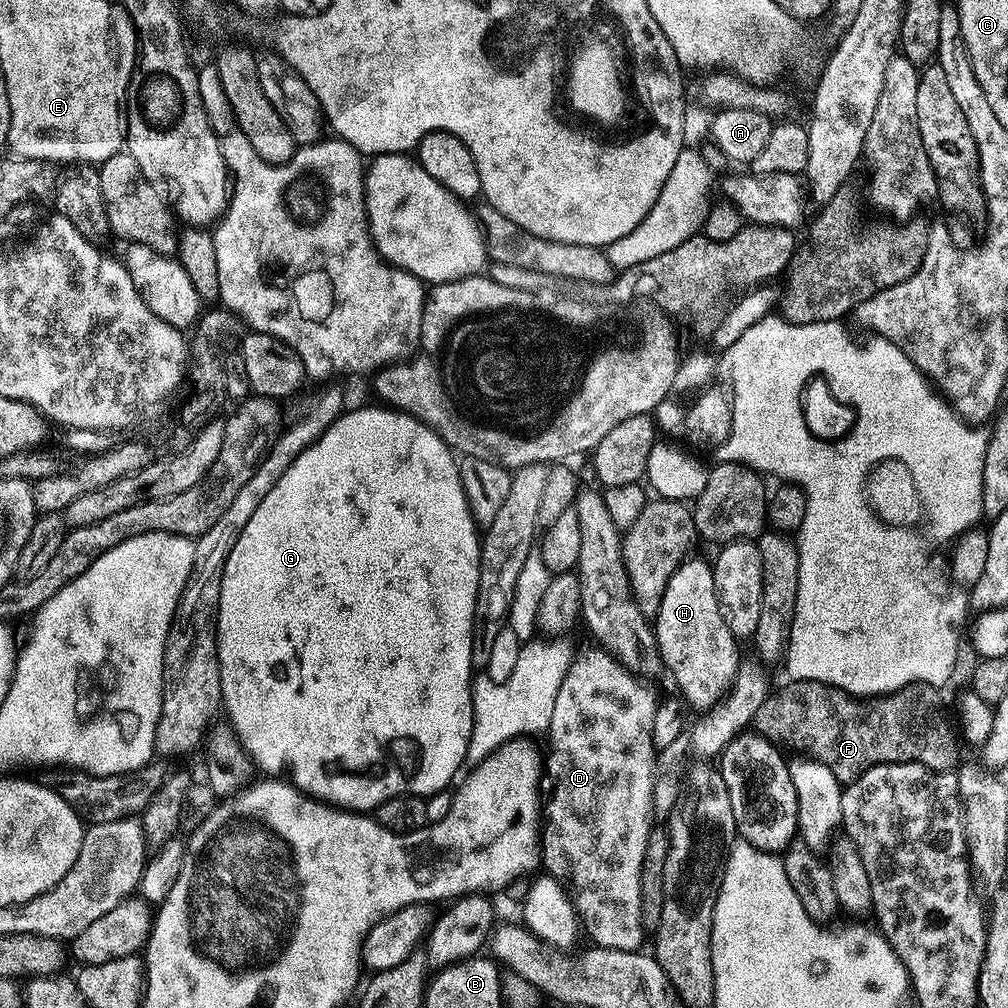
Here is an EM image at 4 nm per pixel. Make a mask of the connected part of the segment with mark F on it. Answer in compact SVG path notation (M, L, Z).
M809 680L789 683L789 688L781 692L773 691L768 701L758 710L754 721L755 731L770 741L781 745L793 744L801 748L801 753L811 759L822 762L832 771L834 778L842 782L851 782L860 777L863 772L879 764L921 764L935 772L953 771L961 763L961 741L957 729L948 721L944 708L940 705L940 696L935 687L930 684L909 684L896 692L889 692L879 698L868 698L865 704L859 704L859 699L830 684L818 684Z

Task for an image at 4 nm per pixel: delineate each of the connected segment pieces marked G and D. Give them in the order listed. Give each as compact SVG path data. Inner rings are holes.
M379 406L380 408L356 408L345 411L338 417L336 423L330 425L322 435L318 437L315 444L310 445L278 478L276 485L262 498L258 510L250 522L246 522L246 530L238 534L238 542L234 542L234 550L230 550L230 558L226 558L226 566L222 570L222 586L220 587L220 609L216 619L216 653L220 663L220 681L222 682L223 711L226 719L232 725L232 729L238 734L244 751L248 753L253 765L260 768L264 774L280 774L285 768L287 779L295 784L300 791L316 800L323 800L338 808L361 814L371 813L386 798L395 796L422 796L429 797L435 792L443 792L449 787L448 783L456 776L456 771L468 759L468 747L471 742L472 719L474 718L474 706L472 705L472 683L474 677L474 665L472 662L472 629L476 627L476 599L478 598L478 578L480 577L480 545L482 543L482 532L477 527L476 519L472 516L472 510L468 505L468 499L462 486L460 477L460 466L457 457L445 440L437 434L433 428L426 426L420 420L415 420L407 412L401 412L395 408ZM324 596L340 596L340 600L352 600L348 608L340 604L340 600L324 600ZM356 596L384 596L384 612L376 608L376 604L368 604L364 608L364 616L360 616L360 608L356 608Z
M591 646L575 653L572 665L566 671L566 676L559 687L555 699L554 714L551 715L549 728L546 731L548 738L548 756L546 752L546 776L552 779L552 793L547 793L542 804L542 827L538 832L540 846L540 860L543 871L555 880L560 881L570 893L572 903L576 905L576 915L582 925L583 931L588 932L591 943L597 948L606 950L624 950L626 952L639 952L645 947L644 932L646 925L643 916L642 872L643 859L646 858L647 842L654 827L652 811L657 811L656 803L656 773L658 771L658 749L654 742L654 718L658 705L656 692L651 688L651 683L645 682L636 673L624 668L610 655L605 648Z

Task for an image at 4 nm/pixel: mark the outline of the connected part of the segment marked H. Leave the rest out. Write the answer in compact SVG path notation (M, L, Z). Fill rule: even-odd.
M685 558L678 566L678 570L674 570L670 582L666 582L666 594L662 594L662 606L654 618L654 631L667 675L670 674L676 679L676 684L680 687L679 693L693 709L696 707L707 710L719 704L731 688L742 653L736 649L737 637L730 634L720 613L720 599L714 586L711 563L707 559L705 561L692 559Z

